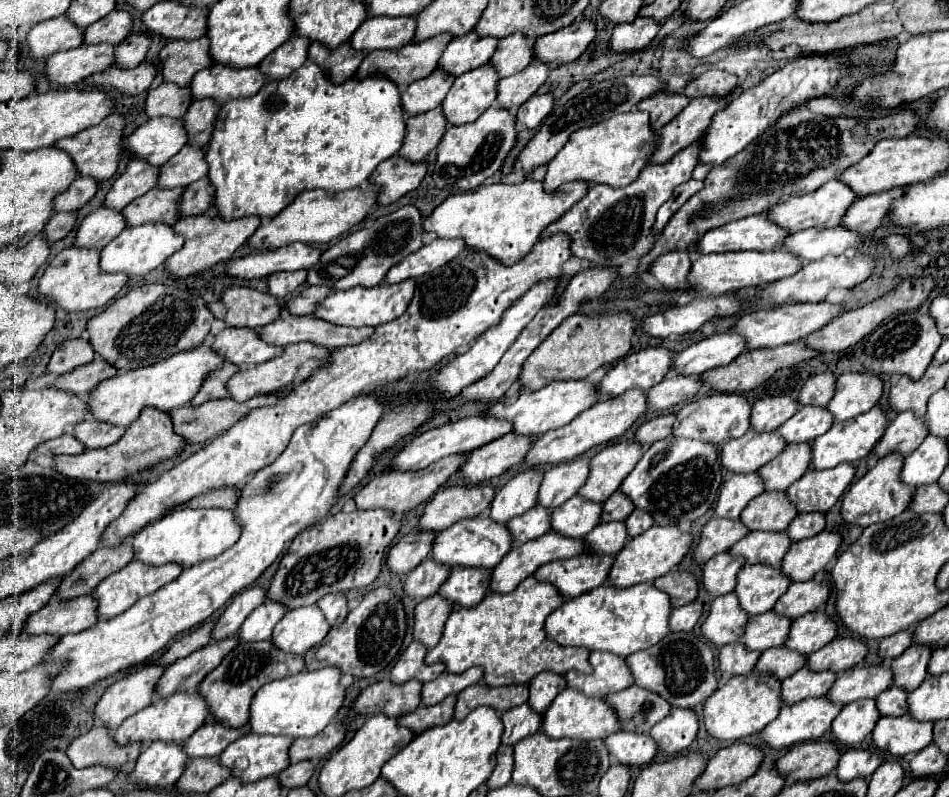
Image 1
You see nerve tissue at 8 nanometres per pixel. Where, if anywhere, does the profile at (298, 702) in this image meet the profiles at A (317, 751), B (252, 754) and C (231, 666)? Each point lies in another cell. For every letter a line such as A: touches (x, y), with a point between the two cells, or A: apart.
A: touches (317, 733)
B: touches (272, 735)
C: touches (267, 683)

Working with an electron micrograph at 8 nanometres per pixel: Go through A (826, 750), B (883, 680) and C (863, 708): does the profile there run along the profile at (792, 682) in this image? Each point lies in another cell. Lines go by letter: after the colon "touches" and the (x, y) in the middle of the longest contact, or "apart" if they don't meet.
A: apart
B: touches (832, 684)
C: apart

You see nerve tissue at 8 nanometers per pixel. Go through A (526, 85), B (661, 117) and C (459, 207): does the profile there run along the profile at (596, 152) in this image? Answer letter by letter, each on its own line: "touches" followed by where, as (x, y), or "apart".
A: apart
B: touches (648, 119)
C: touches (562, 184)

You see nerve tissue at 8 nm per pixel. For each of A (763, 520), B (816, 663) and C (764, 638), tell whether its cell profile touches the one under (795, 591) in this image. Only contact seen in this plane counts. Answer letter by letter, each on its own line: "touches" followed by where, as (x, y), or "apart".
A: apart
B: apart
C: touches (783, 615)

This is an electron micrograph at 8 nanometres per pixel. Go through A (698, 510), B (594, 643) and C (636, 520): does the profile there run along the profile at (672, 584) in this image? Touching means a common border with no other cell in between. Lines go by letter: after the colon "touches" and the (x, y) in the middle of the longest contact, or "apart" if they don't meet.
A: apart
B: touches (665, 592)
C: apart

